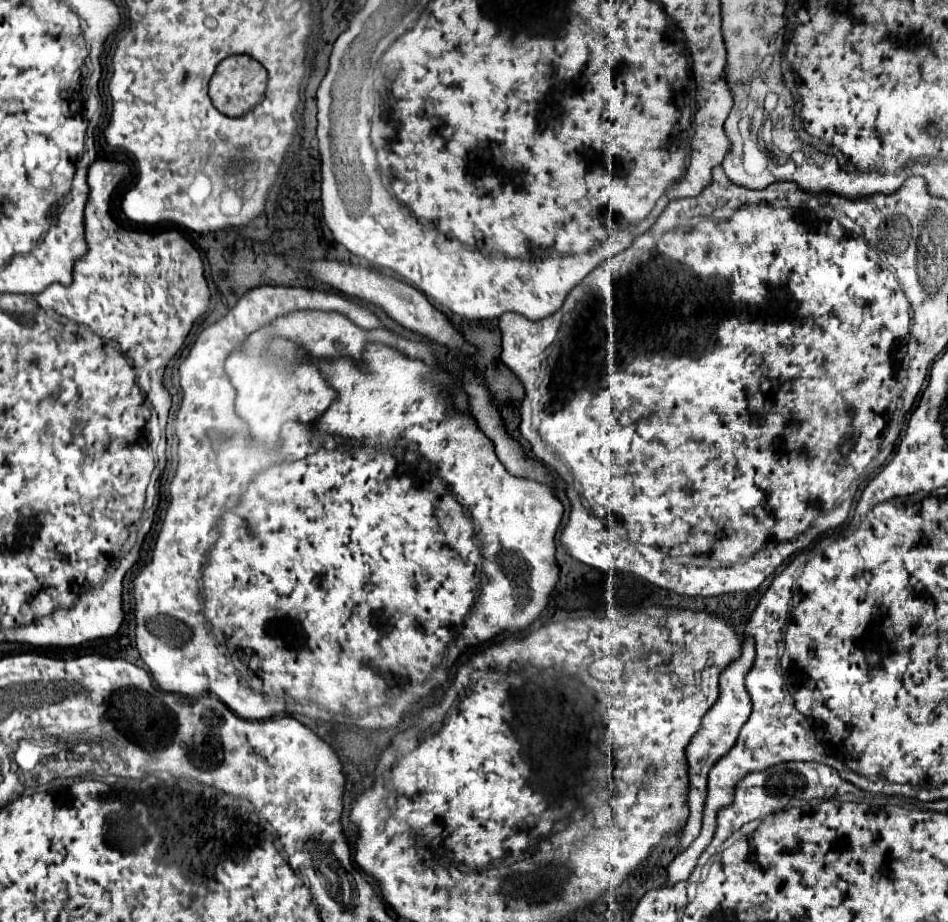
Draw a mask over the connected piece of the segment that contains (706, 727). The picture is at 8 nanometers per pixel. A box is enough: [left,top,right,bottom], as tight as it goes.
[682,639,754,849]

